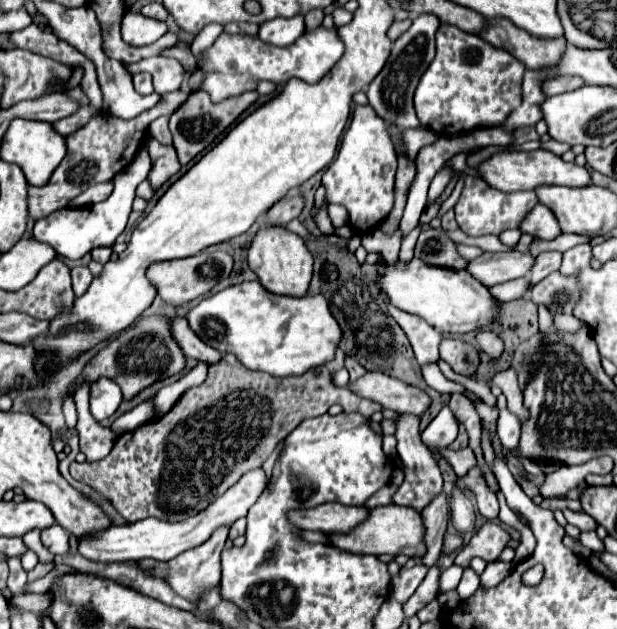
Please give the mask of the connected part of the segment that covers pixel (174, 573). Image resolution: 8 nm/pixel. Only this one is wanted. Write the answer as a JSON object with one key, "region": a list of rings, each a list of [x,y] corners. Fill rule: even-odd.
{"region":[[[231,526],[217,528],[217,532],[213,532],[213,536],[205,544],[201,544],[197,548],[191,548],[189,552],[183,552],[181,556],[177,556],[177,558],[173,558],[169,562],[157,562],[157,568],[161,568],[161,574],[165,574],[165,578],[171,584],[171,588],[179,596],[183,596],[189,602],[197,604],[203,598],[205,590],[209,590],[209,588],[219,584],[219,580],[221,580],[221,552],[225,548],[229,528]]]}

